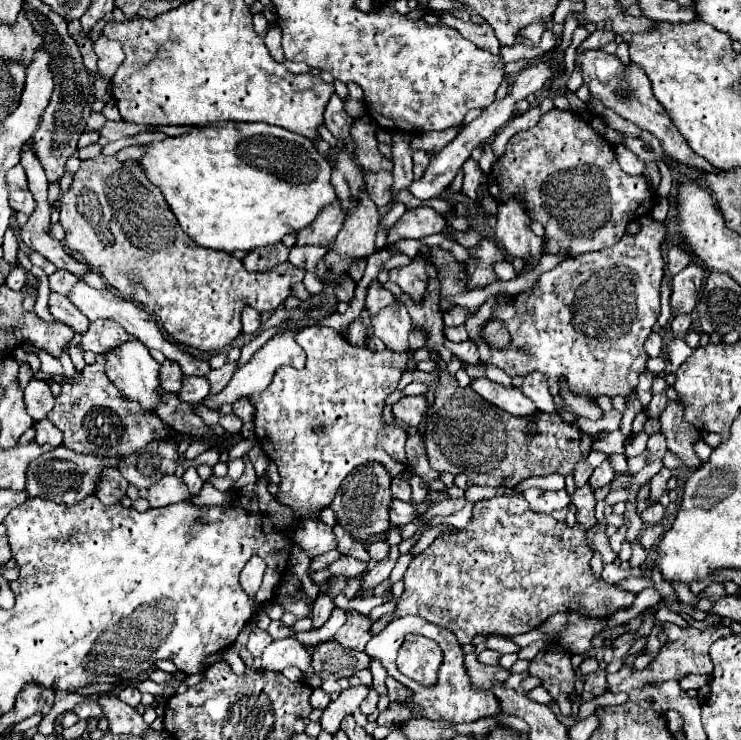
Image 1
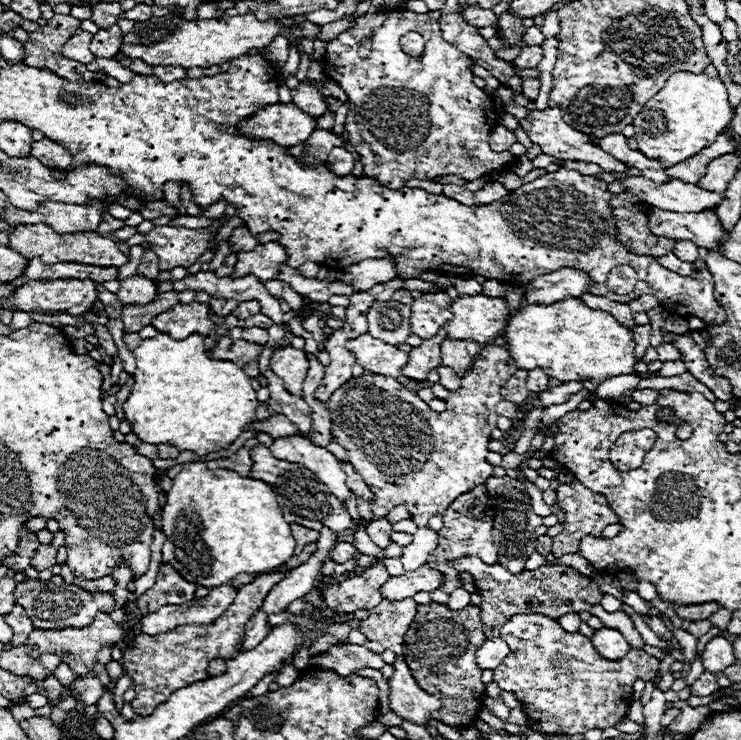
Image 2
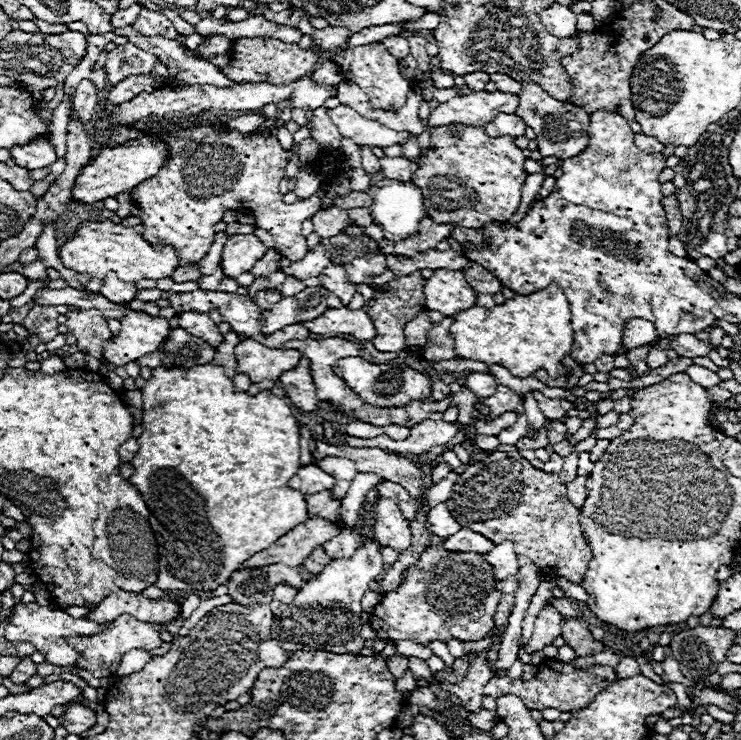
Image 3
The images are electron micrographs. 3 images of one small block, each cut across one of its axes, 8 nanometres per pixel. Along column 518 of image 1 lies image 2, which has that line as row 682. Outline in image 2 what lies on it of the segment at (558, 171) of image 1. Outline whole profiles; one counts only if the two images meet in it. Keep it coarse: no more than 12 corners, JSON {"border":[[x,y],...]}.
{"border":[[286,572],[238,588],[212,624],[148,636],[120,660],[134,712],[210,678],[212,660],[240,652],[246,622]]}

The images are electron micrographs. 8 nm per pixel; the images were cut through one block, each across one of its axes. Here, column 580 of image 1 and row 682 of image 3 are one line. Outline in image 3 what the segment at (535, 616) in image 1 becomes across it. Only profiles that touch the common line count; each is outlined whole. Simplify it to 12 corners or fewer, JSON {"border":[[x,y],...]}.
{"border":[[542,660],[534,680],[494,676],[483,694],[578,712],[618,676]]}

